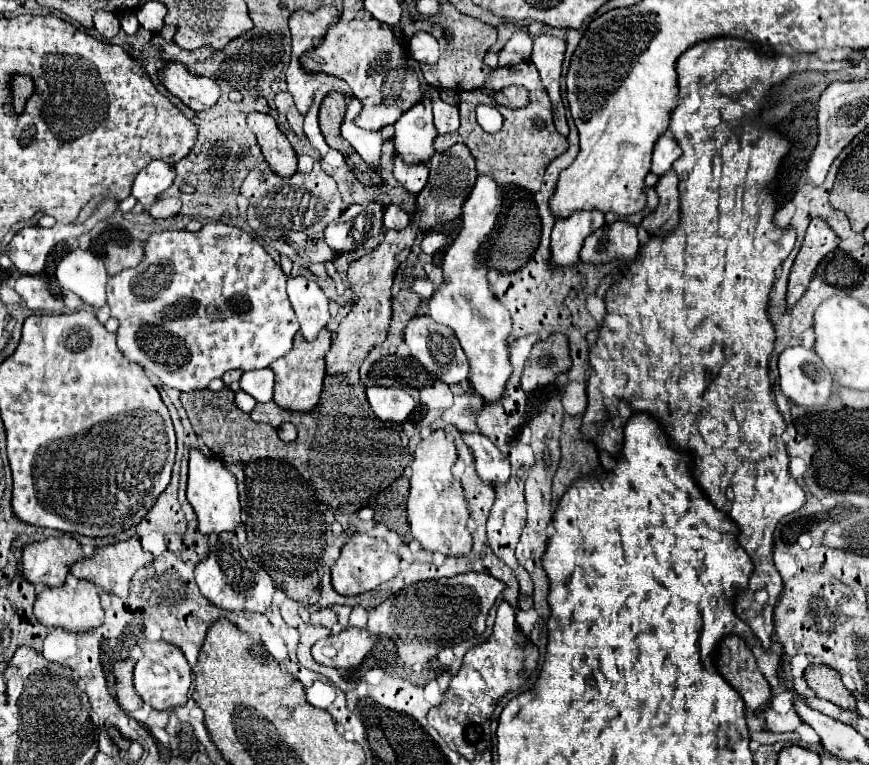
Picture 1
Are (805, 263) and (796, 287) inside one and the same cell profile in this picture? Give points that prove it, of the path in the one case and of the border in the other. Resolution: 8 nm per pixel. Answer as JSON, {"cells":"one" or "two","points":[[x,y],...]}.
{"cells":"one","points":[[797,275]]}

